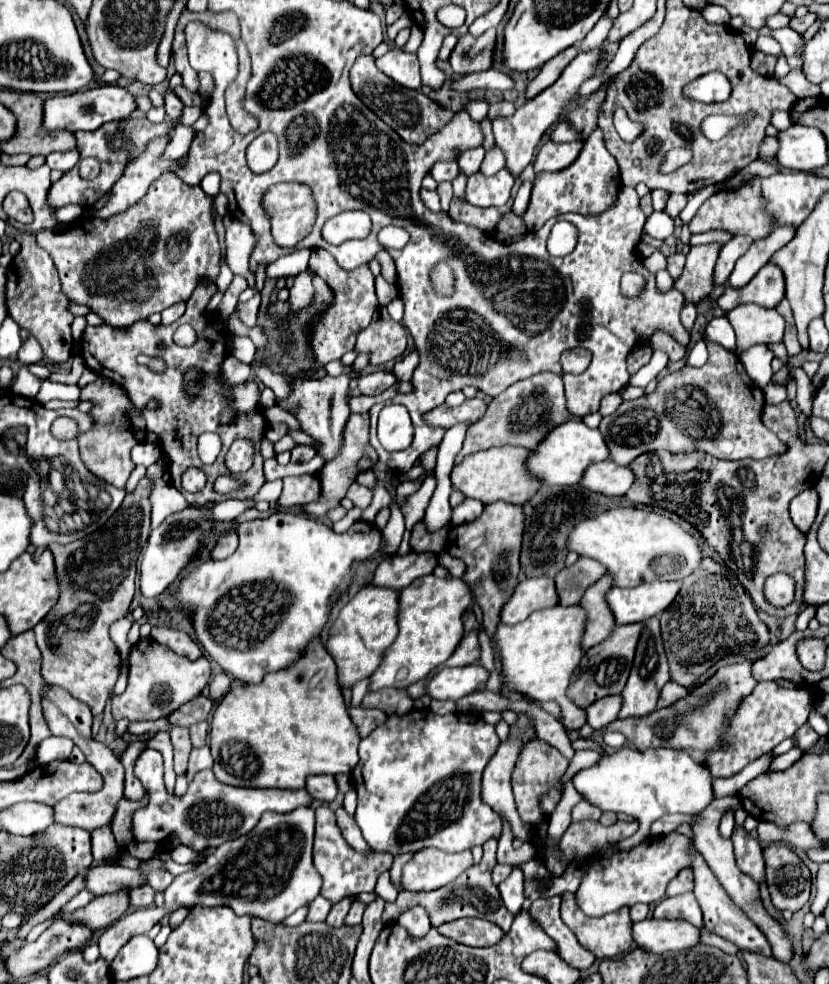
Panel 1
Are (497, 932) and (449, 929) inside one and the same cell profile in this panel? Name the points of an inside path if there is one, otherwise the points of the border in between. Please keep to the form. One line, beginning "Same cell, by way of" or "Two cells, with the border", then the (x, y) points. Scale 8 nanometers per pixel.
Same cell, by way of (473, 931)

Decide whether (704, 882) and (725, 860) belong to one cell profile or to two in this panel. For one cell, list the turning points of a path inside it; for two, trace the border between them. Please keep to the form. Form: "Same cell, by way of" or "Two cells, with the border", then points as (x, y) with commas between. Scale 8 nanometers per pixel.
Two cells, with the border (693, 851), (703, 855), (712, 874), (715, 874), (727, 895), (731, 897), (732, 902), (735, 902), (737, 906)

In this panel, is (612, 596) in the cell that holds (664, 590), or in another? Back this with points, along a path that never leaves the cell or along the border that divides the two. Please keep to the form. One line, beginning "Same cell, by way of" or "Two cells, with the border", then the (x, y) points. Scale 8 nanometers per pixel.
Same cell, by way of (623, 607)

